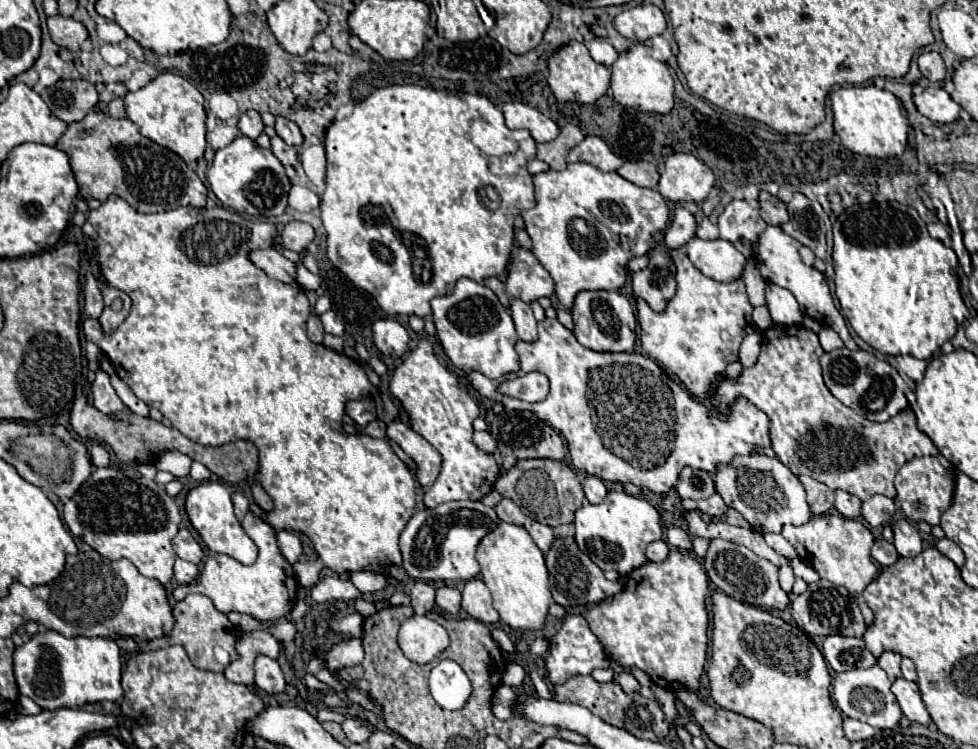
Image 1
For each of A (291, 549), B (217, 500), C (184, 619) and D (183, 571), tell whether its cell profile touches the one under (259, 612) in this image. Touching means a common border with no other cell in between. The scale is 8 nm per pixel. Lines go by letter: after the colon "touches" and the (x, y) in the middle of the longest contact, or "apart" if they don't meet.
A: touches (280, 550)
B: touches (235, 558)
C: touches (206, 596)
D: touches (193, 580)

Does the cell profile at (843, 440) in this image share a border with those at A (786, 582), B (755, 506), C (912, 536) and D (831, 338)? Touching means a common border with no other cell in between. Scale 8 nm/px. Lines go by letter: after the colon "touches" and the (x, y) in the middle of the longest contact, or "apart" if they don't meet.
A: apart
B: touches (786, 466)
C: apart
D: touches (819, 342)

